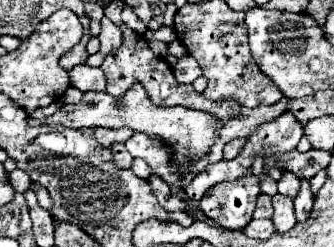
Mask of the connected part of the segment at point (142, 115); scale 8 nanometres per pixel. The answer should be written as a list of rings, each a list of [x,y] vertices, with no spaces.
[[[134,84],[120,98],[114,98],[108,92],[84,92],[78,104],[64,104],[52,116],[48,116],[42,124],[70,126],[70,128],[124,128],[126,126],[126,128],[132,128],[134,132],[148,134],[154,140],[162,140],[170,148],[172,162],[176,166],[194,164],[200,158],[206,158],[222,130],[222,120],[208,112],[190,110],[182,106],[162,108],[152,104],[146,90],[142,90],[142,84]]]

